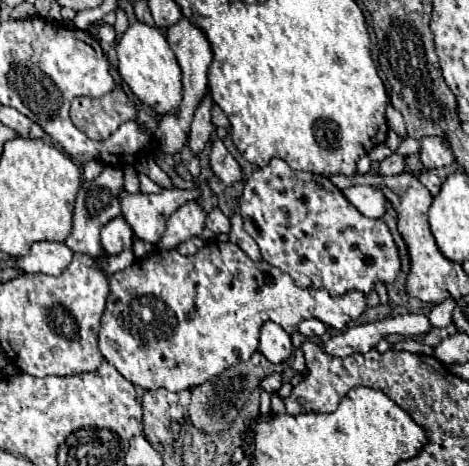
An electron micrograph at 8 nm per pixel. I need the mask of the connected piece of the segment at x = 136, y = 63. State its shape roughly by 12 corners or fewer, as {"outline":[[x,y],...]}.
{"outline":[[142,21],[118,39],[122,79],[160,115],[178,109],[180,67]]}

